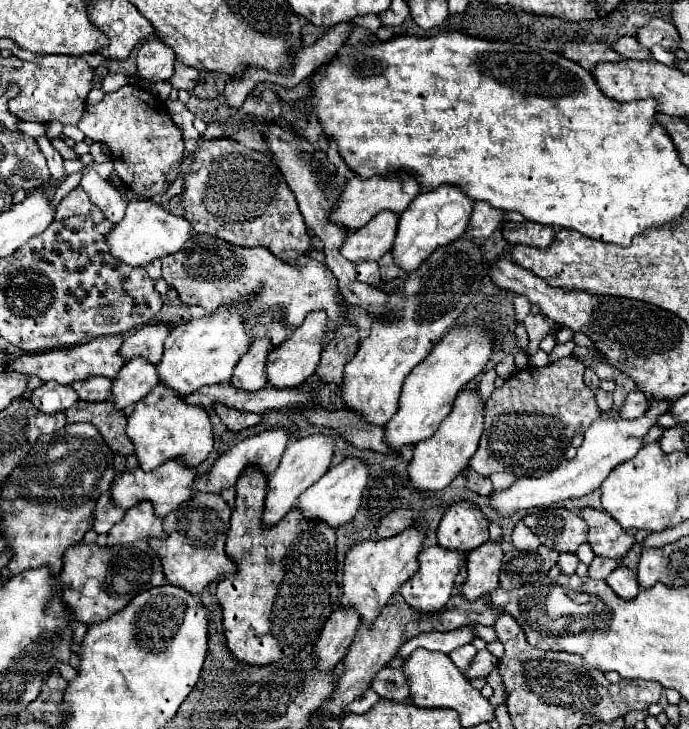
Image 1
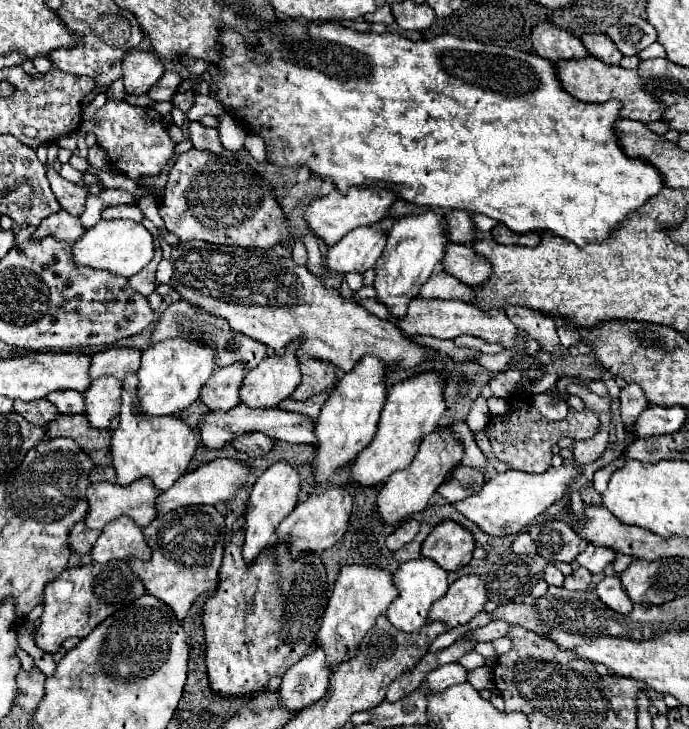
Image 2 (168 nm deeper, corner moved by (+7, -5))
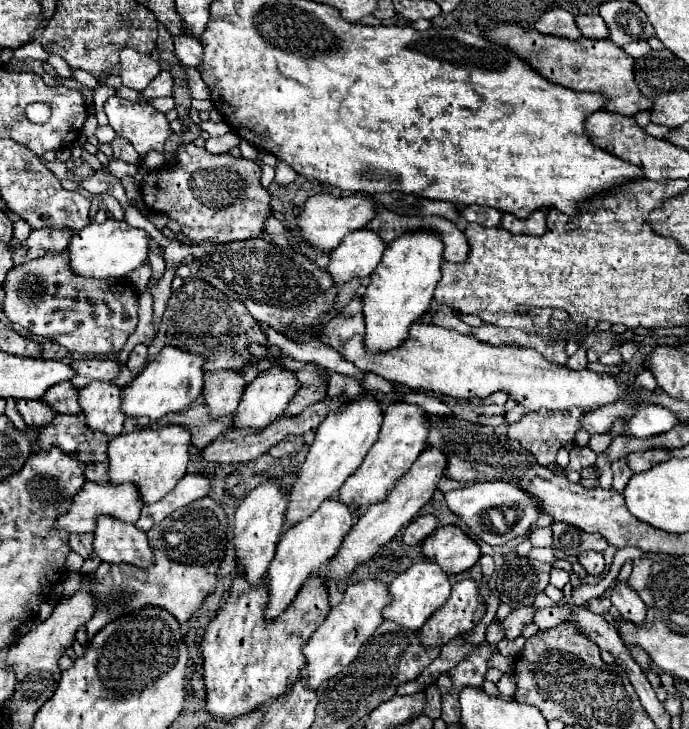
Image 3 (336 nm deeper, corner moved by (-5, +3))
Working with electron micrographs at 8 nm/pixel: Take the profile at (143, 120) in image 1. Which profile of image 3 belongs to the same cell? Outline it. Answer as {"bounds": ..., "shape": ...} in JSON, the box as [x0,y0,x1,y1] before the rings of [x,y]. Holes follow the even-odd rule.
{"bounds":[104,96,172,156],"shape":[[[112,96],[104,104],[104,112],[114,132],[128,138],[140,156],[146,156],[152,148],[162,152],[166,138],[172,136],[166,116],[148,102],[130,102]]]}

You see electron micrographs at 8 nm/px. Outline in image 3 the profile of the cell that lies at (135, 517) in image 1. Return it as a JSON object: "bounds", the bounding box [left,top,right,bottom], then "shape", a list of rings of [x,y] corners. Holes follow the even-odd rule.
{"bounds":[94,516,154,568],"shape":[[[110,516],[96,518],[94,554],[108,564],[132,564],[148,568],[154,562],[148,538],[134,524],[120,522]]]}

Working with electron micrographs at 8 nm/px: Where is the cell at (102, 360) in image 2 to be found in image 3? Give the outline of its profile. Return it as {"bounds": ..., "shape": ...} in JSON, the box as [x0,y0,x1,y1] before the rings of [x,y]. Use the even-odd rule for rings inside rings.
{"bounds":[70,358,118,390],"shape":[[[86,358],[86,360],[76,360],[70,364],[76,372],[76,376],[70,380],[72,386],[76,386],[78,390],[84,388],[86,384],[90,384],[92,380],[102,380],[102,382],[110,382],[118,376],[118,362],[116,360],[100,360],[100,358]]]}

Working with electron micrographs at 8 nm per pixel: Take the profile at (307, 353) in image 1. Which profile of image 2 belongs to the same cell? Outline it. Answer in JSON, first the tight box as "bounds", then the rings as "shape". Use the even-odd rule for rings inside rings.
{"bounds":[240,338,302,408],"shape":[[[296,338],[288,344],[284,354],[266,356],[254,370],[250,370],[242,382],[240,400],[250,408],[272,408],[280,400],[292,396],[300,384],[298,348],[302,340]]]}

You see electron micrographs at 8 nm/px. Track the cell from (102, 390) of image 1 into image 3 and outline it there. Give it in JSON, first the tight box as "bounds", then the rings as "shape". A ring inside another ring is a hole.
{"bounds":[42,382,80,414],"shape":[[[68,382],[54,384],[52,388],[48,388],[48,392],[44,392],[42,400],[60,414],[78,414],[80,412],[78,390],[72,388]]]}

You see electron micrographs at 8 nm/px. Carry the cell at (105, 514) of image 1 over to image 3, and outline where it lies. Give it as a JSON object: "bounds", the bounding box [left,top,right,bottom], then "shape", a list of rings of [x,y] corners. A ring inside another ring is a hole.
{"bounds":[68,534,92,560],"shape":[[[70,534],[68,538],[68,546],[70,550],[74,550],[76,554],[80,554],[84,560],[92,554],[92,534]]]}

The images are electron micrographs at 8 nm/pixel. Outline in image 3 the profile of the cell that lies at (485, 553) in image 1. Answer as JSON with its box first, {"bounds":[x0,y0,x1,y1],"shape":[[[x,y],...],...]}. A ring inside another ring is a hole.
{"bounds":[418,580,484,648],"shape":[[[474,580],[456,582],[444,608],[434,612],[432,620],[428,620],[428,624],[418,632],[424,640],[424,648],[430,648],[432,644],[444,646],[448,640],[472,632],[484,616],[484,608],[484,600],[480,598],[480,590]]]}

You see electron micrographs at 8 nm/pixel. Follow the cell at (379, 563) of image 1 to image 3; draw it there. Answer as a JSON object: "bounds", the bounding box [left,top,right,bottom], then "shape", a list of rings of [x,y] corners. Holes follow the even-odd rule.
{"bounds":[302,580,390,690],"shape":[[[366,580],[358,584],[350,584],[342,596],[342,602],[330,610],[322,626],[312,634],[308,644],[302,648],[306,656],[306,668],[302,678],[308,690],[318,690],[322,682],[334,678],[344,666],[348,666],[360,652],[360,646],[376,632],[382,624],[382,608],[390,602],[388,586],[380,580]]]}

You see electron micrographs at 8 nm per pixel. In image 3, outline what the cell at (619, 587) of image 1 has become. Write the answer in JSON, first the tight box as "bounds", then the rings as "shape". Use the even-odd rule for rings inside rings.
{"bounds":[610,582,646,626],"shape":[[[618,582],[614,586],[614,590],[610,592],[610,600],[612,600],[614,608],[618,610],[618,614],[624,620],[628,620],[628,622],[632,622],[636,626],[644,624],[646,606],[644,606],[644,602],[640,602],[640,596],[632,588],[628,588],[626,582]]]}

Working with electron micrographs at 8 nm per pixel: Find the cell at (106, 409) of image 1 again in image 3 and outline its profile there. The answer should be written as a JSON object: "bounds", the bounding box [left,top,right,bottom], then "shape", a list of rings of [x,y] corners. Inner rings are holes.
{"bounds":[32,414,108,464],"shape":[[[56,414],[48,426],[40,428],[32,454],[48,450],[50,446],[76,456],[82,464],[106,462],[108,458],[108,436],[88,428],[84,414]]]}

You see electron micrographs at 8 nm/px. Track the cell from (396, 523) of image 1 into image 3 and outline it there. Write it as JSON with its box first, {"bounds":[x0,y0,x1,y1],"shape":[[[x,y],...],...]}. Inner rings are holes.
{"bounds":[402,514,438,546],"shape":[[[432,514],[418,516],[416,520],[412,520],[412,522],[408,524],[408,528],[404,530],[404,538],[402,538],[402,540],[404,540],[406,544],[410,544],[410,546],[420,544],[424,538],[428,538],[428,536],[436,530],[436,526],[438,526],[436,516],[432,516]]]}

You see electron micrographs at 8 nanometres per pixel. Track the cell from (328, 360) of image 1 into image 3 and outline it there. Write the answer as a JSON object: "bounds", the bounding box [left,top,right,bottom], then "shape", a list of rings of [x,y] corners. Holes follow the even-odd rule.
{"bounds":[284,364,326,416],"shape":[[[306,364],[302,370],[296,372],[300,390],[290,400],[290,404],[284,412],[286,416],[296,416],[296,414],[304,412],[306,406],[316,404],[326,398],[326,382],[320,378],[318,372],[320,372],[320,366],[316,366],[316,364]]]}

